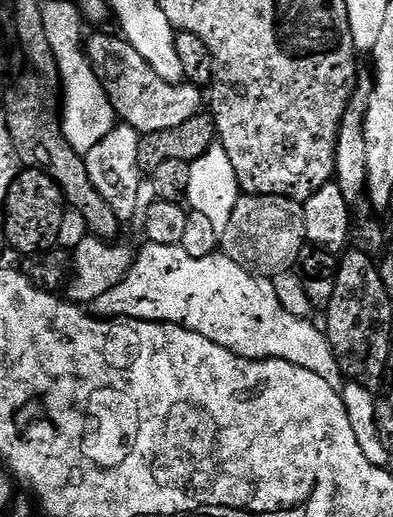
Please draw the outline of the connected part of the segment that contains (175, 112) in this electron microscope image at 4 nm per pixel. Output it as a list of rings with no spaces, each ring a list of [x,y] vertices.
[[[104,31],[93,32],[96,34],[87,38],[88,63],[98,75],[109,103],[123,124],[143,135],[177,127],[202,113],[206,97],[205,94],[204,97],[200,94],[203,92],[197,86],[187,83],[175,85],[166,83],[166,79],[158,79],[158,75],[154,75],[154,71],[150,71],[146,61],[142,59],[142,55],[138,55],[138,51],[134,51],[134,47],[130,47],[123,36],[111,37],[108,33],[100,32]]]

